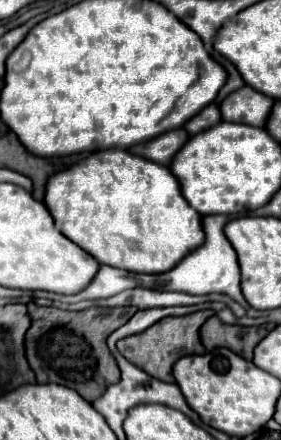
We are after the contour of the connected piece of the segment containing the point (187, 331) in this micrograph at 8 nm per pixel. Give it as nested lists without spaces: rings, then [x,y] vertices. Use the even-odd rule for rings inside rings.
[[[202,310],[202,312],[194,312],[188,316],[180,316],[180,318],[164,318],[162,322],[156,322],[154,326],[144,330],[142,334],[120,340],[118,350],[124,358],[128,358],[138,368],[146,370],[150,376],[154,376],[162,382],[174,382],[172,366],[178,358],[187,355],[201,355],[206,352],[201,343],[199,331],[204,320],[210,316],[212,316],[212,310]],[[192,336],[194,337],[192,338]]]

